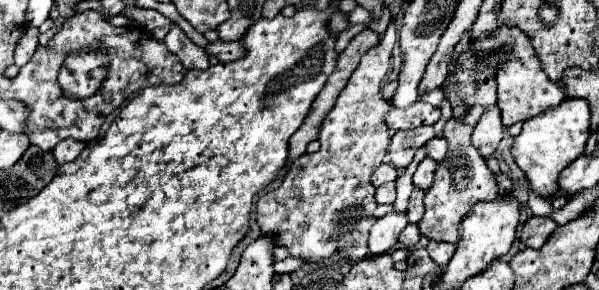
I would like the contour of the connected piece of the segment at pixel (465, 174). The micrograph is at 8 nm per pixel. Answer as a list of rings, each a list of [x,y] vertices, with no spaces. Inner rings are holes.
[[[450,119],[444,127],[442,137],[448,139],[450,153],[442,163],[438,163],[438,169],[434,173],[434,183],[426,191],[426,197],[424,197],[424,205],[426,205],[424,217],[418,223],[420,233],[426,235],[428,239],[456,243],[458,241],[458,223],[462,221],[464,215],[468,215],[468,211],[474,207],[474,203],[498,195],[496,175],[486,167],[480,153],[470,145],[470,133],[472,133],[472,129],[464,127],[464,123],[456,121],[456,119]]]

